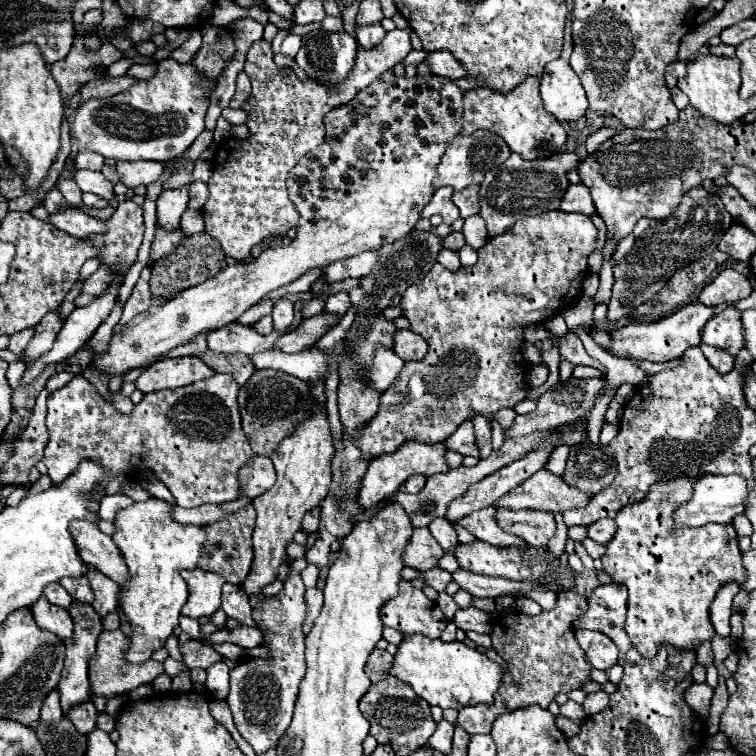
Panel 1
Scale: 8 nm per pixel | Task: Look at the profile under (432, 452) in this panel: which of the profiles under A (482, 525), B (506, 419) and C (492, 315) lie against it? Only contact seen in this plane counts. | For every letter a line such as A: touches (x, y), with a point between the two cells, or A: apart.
A: apart
B: apart
C: touches (405, 442)

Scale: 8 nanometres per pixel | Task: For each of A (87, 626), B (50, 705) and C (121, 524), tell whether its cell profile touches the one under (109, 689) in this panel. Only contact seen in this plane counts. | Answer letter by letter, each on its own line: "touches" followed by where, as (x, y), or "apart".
A: touches (89, 661)
B: apart
C: touches (124, 653)

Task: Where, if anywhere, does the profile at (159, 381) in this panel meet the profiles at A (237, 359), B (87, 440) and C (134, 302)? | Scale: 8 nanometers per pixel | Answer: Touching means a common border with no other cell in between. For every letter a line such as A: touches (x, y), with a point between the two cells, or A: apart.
A: touches (205, 363)
B: touches (180, 386)
C: apart

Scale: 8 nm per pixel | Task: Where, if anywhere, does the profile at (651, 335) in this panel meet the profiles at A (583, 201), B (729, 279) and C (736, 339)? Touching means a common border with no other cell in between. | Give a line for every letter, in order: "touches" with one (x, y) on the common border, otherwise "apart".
A: apart
B: touches (705, 304)
C: touches (704, 327)

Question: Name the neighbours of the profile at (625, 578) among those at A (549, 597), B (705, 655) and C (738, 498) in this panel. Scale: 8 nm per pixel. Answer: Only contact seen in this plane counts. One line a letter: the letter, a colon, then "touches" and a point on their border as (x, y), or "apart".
A: apart
B: touches (701, 642)
C: touches (693, 526)

